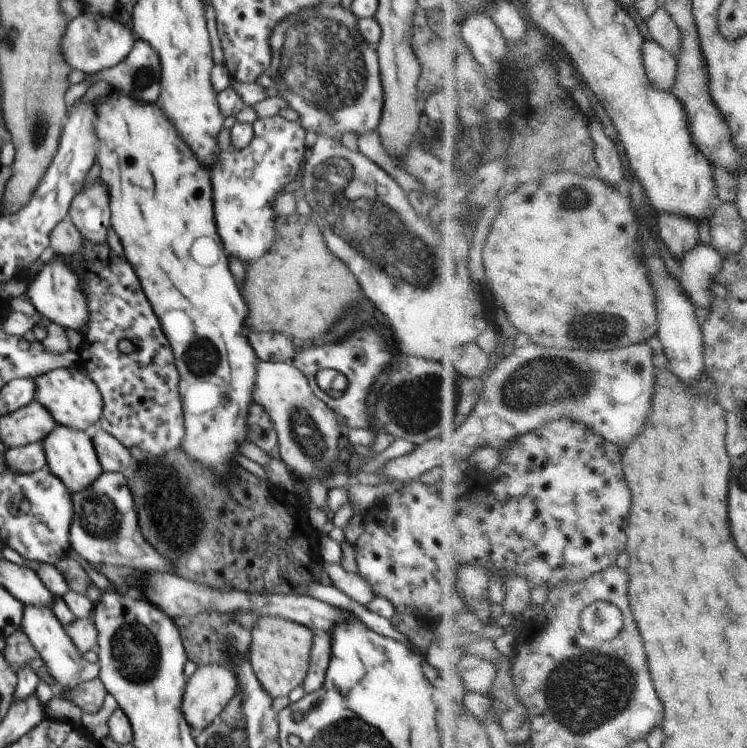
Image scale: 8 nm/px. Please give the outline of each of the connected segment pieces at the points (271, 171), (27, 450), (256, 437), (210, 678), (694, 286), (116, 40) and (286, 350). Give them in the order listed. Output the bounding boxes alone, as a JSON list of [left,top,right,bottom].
[[211,115,308,264],[4,441,47,474],[247,403,277,454],[182,663,237,729],[679,242,725,312],[62,14,134,72],[248,330,294,362]]

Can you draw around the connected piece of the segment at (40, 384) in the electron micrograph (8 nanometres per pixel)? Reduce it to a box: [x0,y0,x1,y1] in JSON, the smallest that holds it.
[34,368,103,431]

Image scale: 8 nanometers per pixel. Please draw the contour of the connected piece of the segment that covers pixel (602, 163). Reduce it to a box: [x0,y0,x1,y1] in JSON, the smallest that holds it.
[591,118,624,186]

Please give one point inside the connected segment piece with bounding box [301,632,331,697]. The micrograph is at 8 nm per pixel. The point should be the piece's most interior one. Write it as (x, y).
(320, 652)

